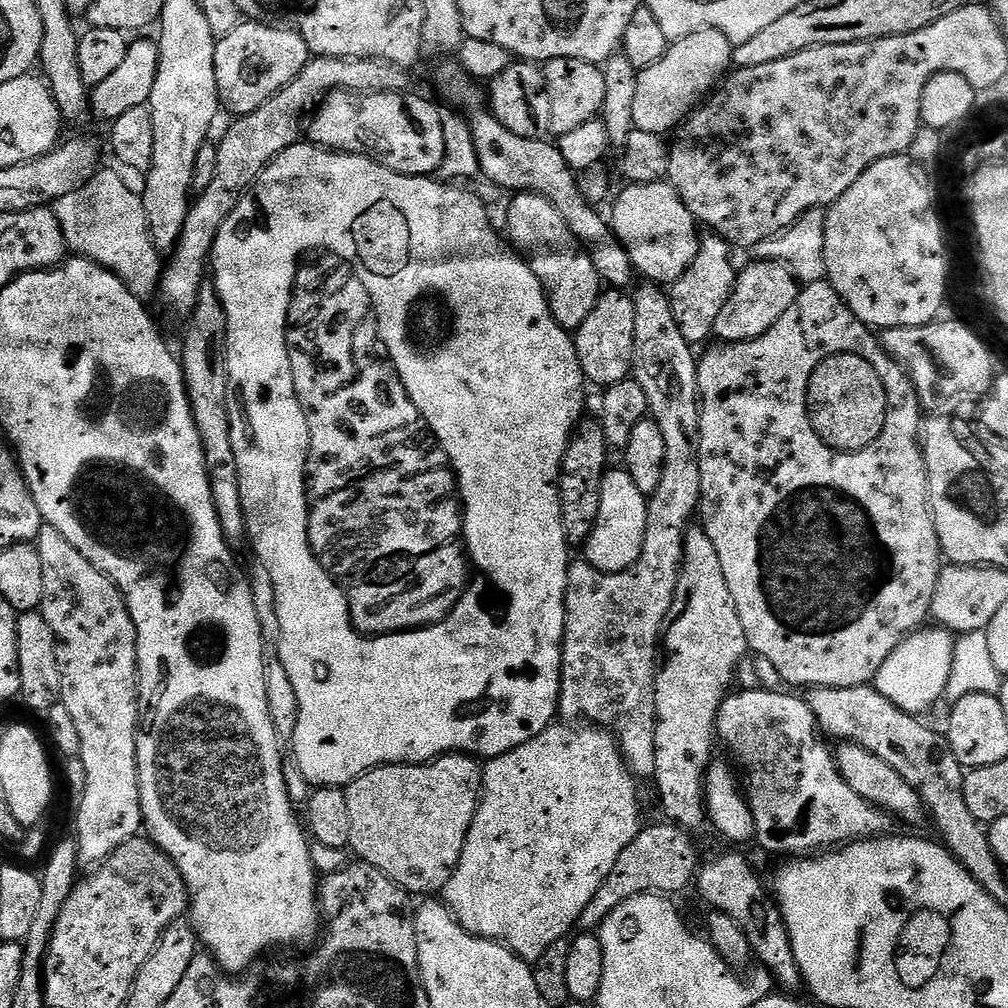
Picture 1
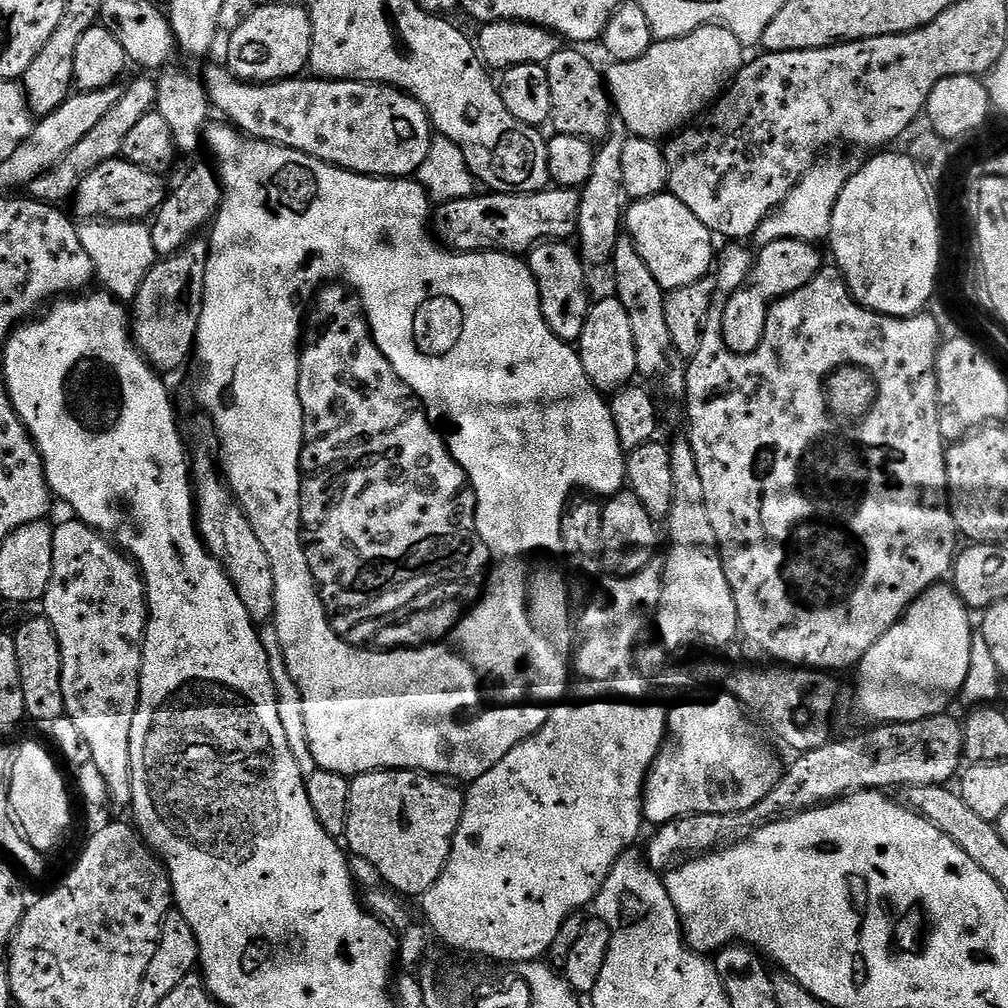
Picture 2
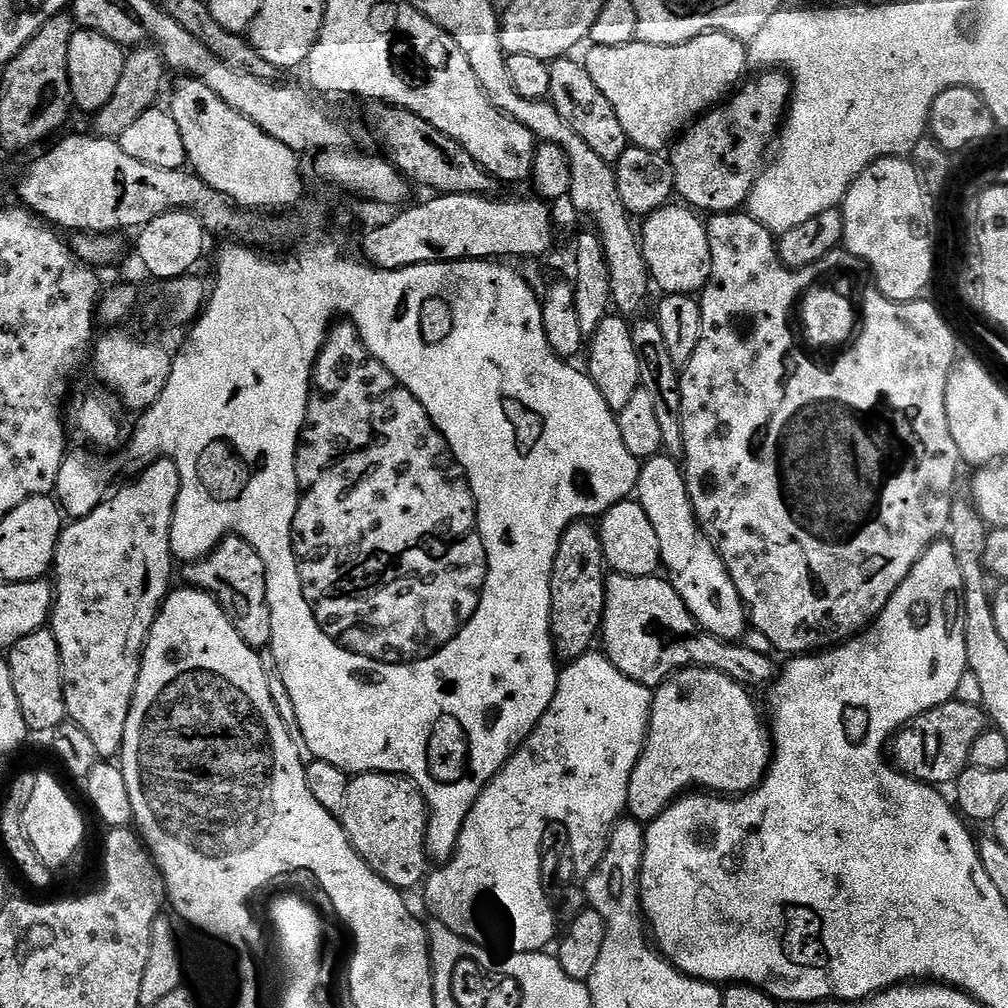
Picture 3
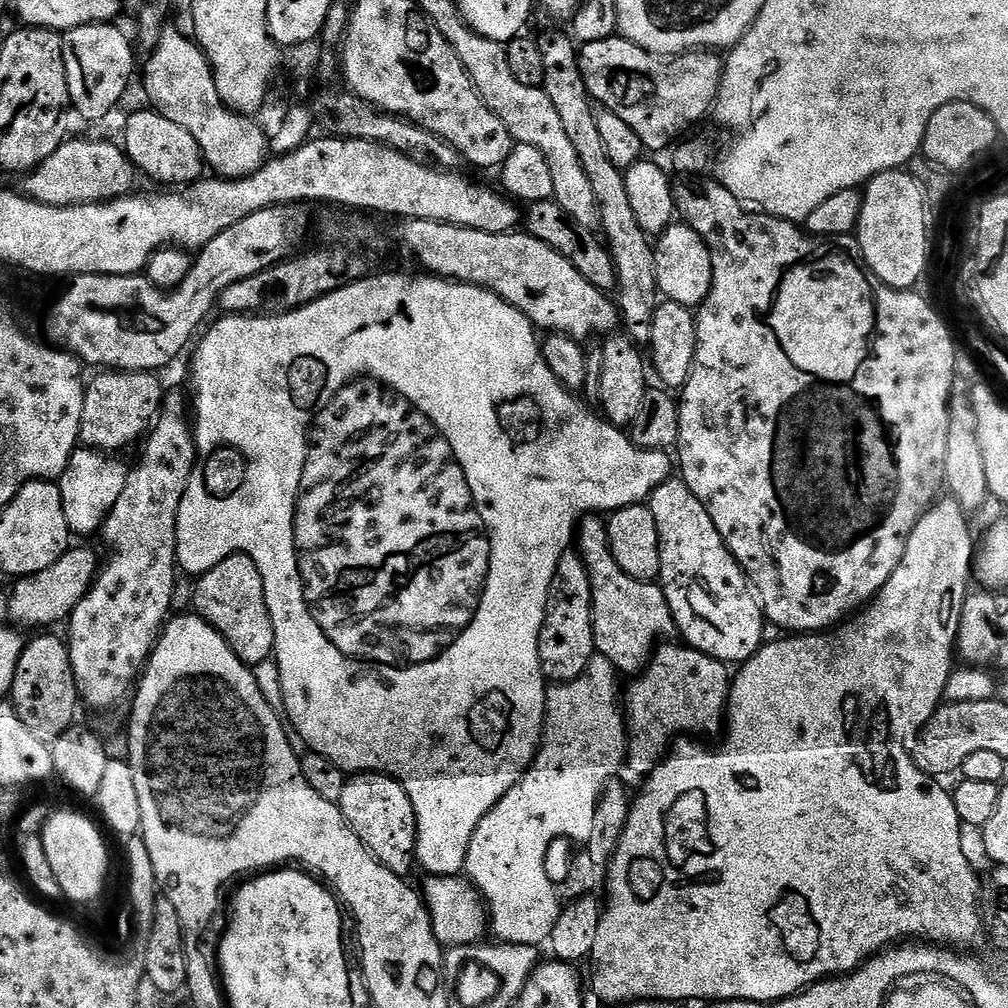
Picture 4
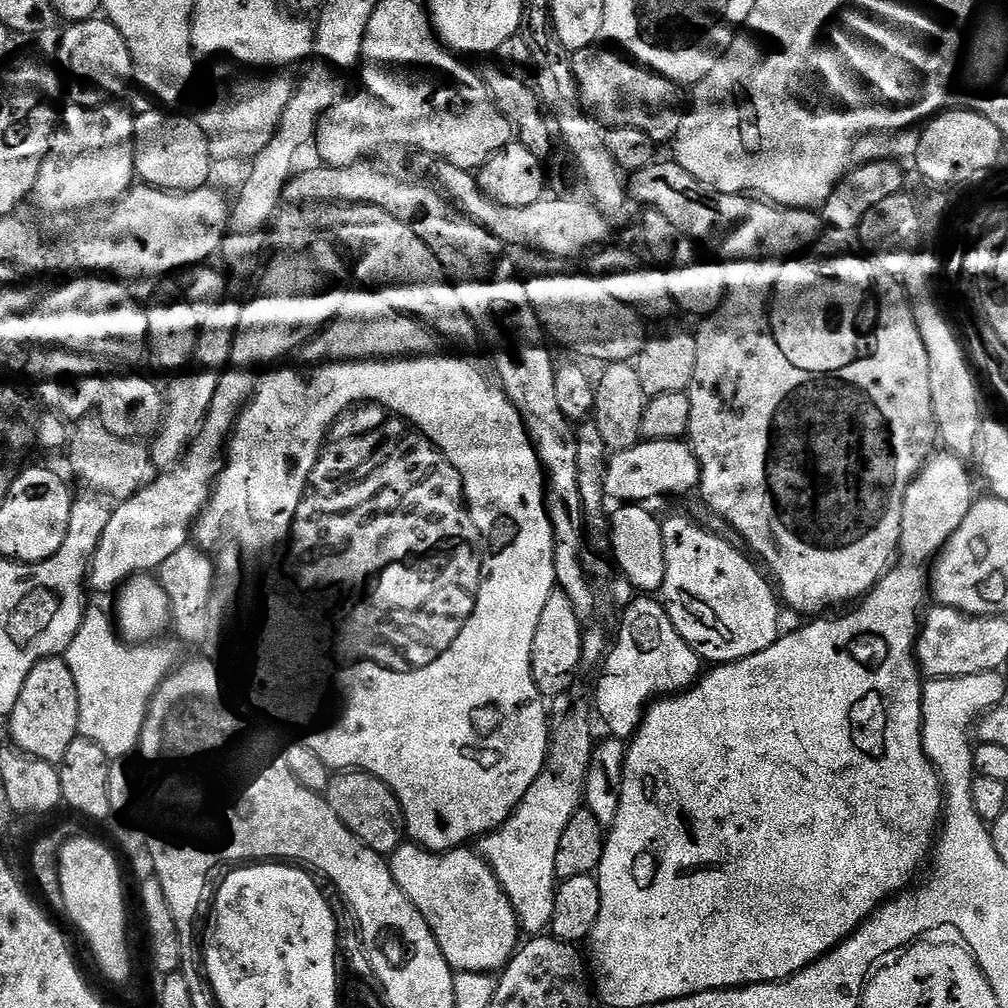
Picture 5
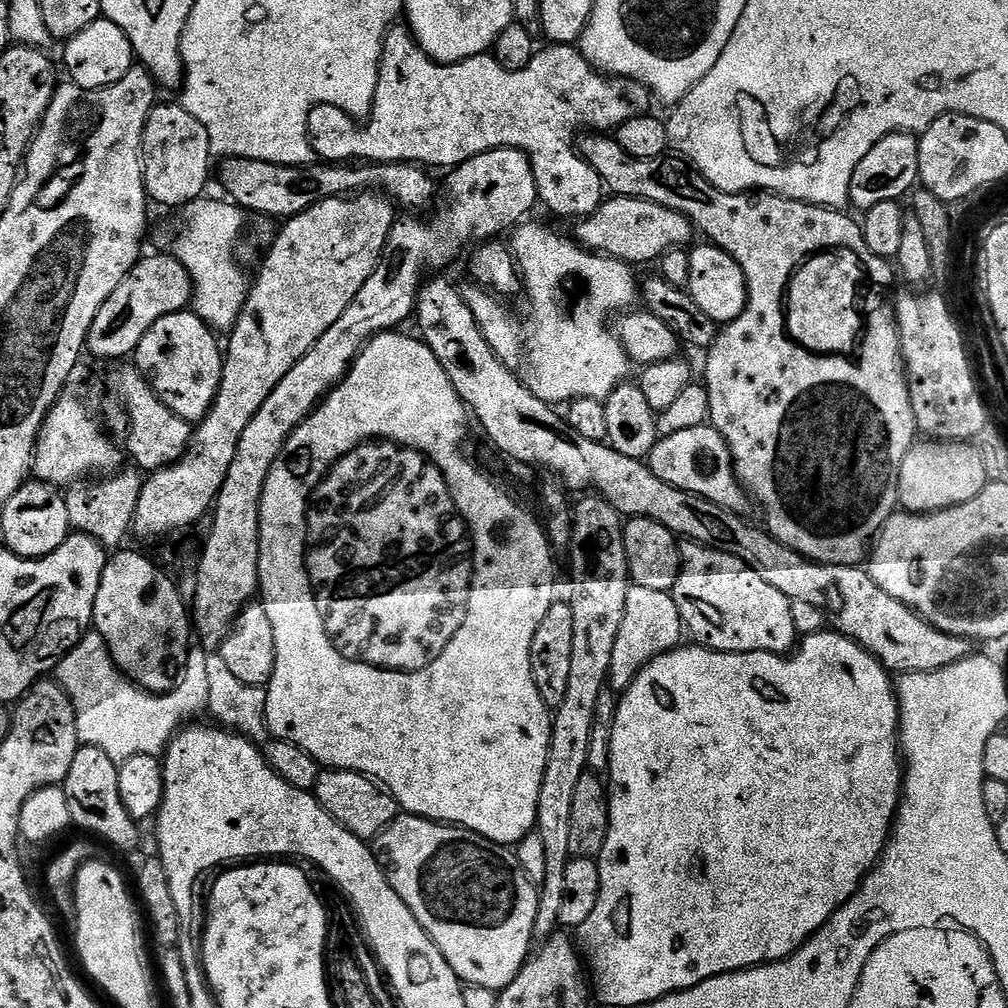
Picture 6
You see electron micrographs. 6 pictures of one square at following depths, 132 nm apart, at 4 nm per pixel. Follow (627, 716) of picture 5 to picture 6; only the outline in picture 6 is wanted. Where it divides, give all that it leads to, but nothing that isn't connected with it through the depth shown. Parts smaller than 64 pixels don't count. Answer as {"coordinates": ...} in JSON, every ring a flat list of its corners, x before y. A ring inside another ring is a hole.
{"coordinates":[[629,587,626,594,626,610,622,614,622,627,618,629,618,639,614,642,614,658,610,658,608,684,611,691,622,694,634,682,634,678,645,668,651,660,667,652,673,652,681,647,680,640,686,636,684,619,680,616,678,606,674,602,671,592,655,592,645,588]]}

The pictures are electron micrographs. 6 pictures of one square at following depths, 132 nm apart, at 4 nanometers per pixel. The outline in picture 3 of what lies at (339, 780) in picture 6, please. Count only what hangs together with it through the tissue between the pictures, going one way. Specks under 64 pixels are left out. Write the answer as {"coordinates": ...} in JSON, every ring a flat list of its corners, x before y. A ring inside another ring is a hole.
{"coordinates":[[365,772,353,775,350,790,346,793,346,810,342,823,350,842,363,860,390,886,401,890,419,889,429,875,430,857,426,840,428,838,428,804,418,786,407,776,394,776,387,772]]}

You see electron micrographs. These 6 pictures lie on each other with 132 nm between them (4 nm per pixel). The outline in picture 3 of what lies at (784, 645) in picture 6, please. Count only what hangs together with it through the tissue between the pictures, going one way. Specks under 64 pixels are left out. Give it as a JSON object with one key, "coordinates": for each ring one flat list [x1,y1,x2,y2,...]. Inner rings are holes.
{"coordinates":[[668,454,651,456,643,461,640,477,636,483,635,499,646,510,646,518,658,534,660,562,666,579,678,590,682,602,693,618,712,636,725,642,741,639,744,627,749,627,748,613,722,562,719,552,708,540,708,536,696,521,696,512,688,496,688,481,683,467,675,464]]}

